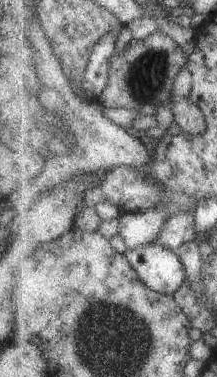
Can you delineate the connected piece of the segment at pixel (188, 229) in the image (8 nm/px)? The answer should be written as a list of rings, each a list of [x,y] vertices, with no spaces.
[[[192,210],[192,212],[180,212],[172,216],[164,224],[155,244],[177,251],[186,242],[196,241],[196,224],[198,224],[196,213],[195,210]]]

